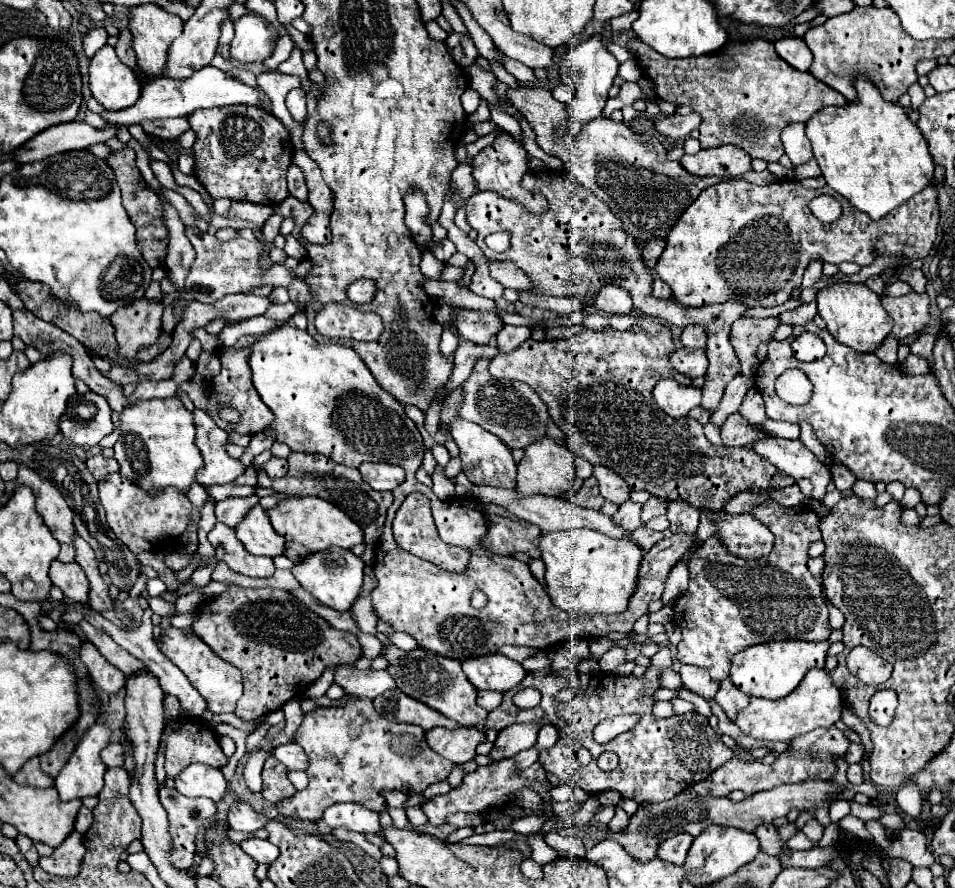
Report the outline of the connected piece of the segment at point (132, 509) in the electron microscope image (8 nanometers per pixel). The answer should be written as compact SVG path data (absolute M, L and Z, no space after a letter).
M118 472L110 474L106 480L98 484L100 488L100 502L106 510L106 520L112 532L120 542L124 542L134 554L142 550L156 550L156 544L168 536L168 538L178 538L188 524L188 514L190 514L190 500L178 492L176 488L166 488L160 492L156 498L150 498L144 490L134 486L130 480L122 478Z

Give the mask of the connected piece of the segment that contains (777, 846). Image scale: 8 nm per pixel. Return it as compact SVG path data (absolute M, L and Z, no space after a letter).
M762 824L760 828L756 828L754 834L756 834L758 840L760 840L762 852L766 852L766 854L770 854L770 856L778 856L778 854L784 850L784 842L780 842L774 824Z

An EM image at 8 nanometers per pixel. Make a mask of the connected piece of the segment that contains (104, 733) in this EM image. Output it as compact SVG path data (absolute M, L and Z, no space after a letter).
M96 722L94 726L90 726L84 736L80 738L80 742L76 744L72 756L68 758L66 766L60 770L60 774L56 776L56 790L60 794L60 798L64 802L68 800L74 800L74 798L84 798L84 796L98 796L102 786L104 786L104 772L106 772L106 764L102 762L100 758L100 750L108 744L110 740L110 730L102 724L102 722Z

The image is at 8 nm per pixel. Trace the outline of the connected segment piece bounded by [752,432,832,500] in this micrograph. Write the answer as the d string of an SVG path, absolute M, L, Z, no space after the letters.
M766 432L764 438L752 442L752 450L774 464L780 472L792 476L804 496L816 500L824 498L826 486L832 480L830 468L818 462L800 440L786 440Z

